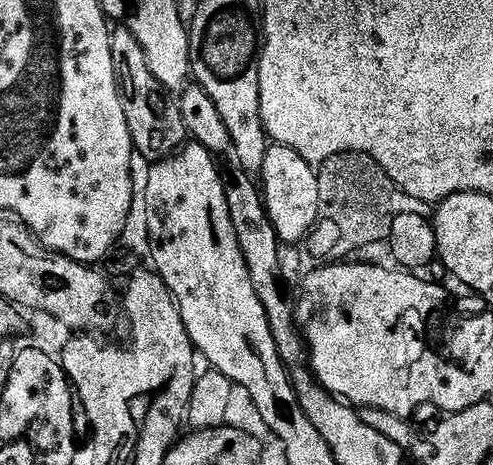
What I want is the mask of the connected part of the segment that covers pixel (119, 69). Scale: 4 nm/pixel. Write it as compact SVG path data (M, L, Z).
M118 28L110 35L110 51L114 75L118 81L118 95L124 104L124 120L128 120L128 132L132 136L132 144L139 155L147 158L147 163L162 162L171 154L178 153L187 145L188 133L181 116L179 99L169 90L165 90L152 76L152 68L148 68L148 60L144 56L144 48L125 28Z

